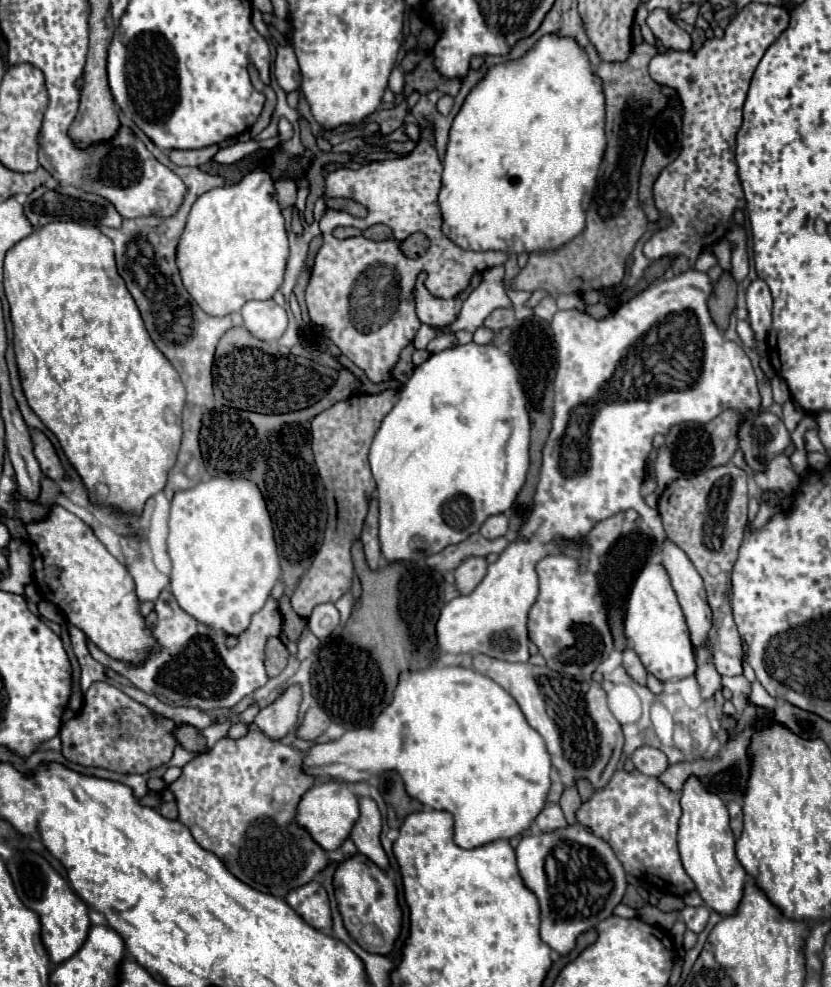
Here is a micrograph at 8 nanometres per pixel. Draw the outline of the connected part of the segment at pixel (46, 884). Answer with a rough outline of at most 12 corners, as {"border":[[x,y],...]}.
{"border":[[41,855],[7,863],[23,905],[41,919],[61,965],[91,929],[87,905]]}

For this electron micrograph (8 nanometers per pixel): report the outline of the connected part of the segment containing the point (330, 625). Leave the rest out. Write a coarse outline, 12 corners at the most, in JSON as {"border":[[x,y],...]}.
{"border":[[321,603],[307,621],[315,637],[329,637],[339,625],[333,603]]}

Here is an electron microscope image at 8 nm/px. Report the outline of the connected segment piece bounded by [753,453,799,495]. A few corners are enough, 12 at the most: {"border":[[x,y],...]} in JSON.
{"border":[[773,457],[753,479],[763,491],[791,495],[799,485],[789,457]]}

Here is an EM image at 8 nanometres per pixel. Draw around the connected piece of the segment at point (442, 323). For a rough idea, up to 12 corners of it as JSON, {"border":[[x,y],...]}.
{"border":[[423,281],[413,287],[421,323],[447,327],[461,299],[433,297]]}

